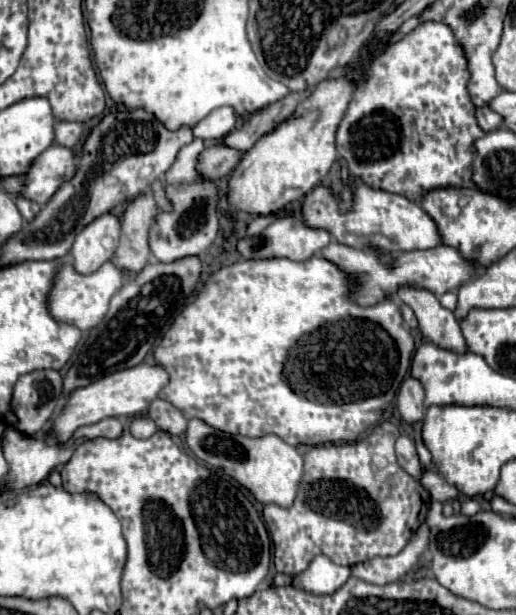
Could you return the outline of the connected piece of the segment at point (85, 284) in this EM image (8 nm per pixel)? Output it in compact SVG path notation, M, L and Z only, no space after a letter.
M71 256L63 258L61 270L57 274L57 280L53 284L53 290L49 294L49 310L51 314L61 320L61 322L69 322L73 326L77 326L79 330L91 330L95 328L95 324L99 324L99 320L103 320L103 316L107 314L109 308L109 300L113 298L113 294L123 286L127 276L127 270L117 268L111 260L105 262L97 272L93 274L79 274L73 268L73 260Z

